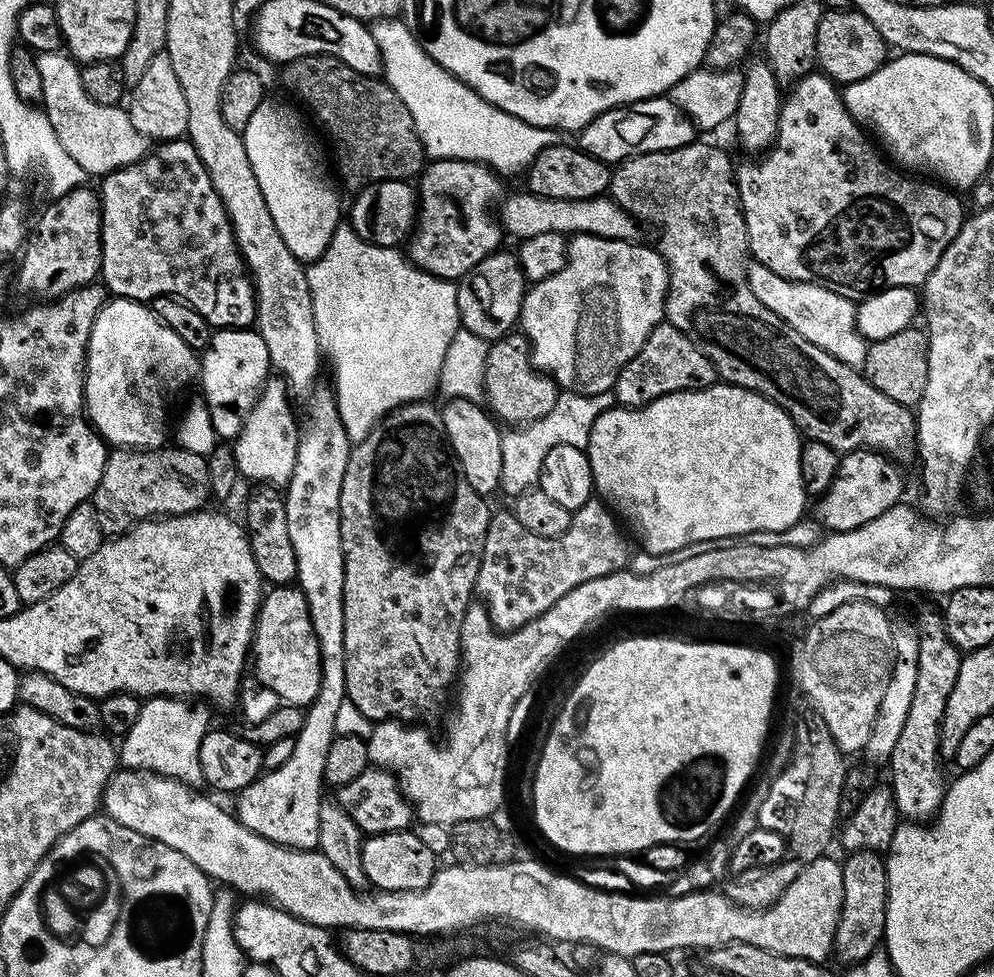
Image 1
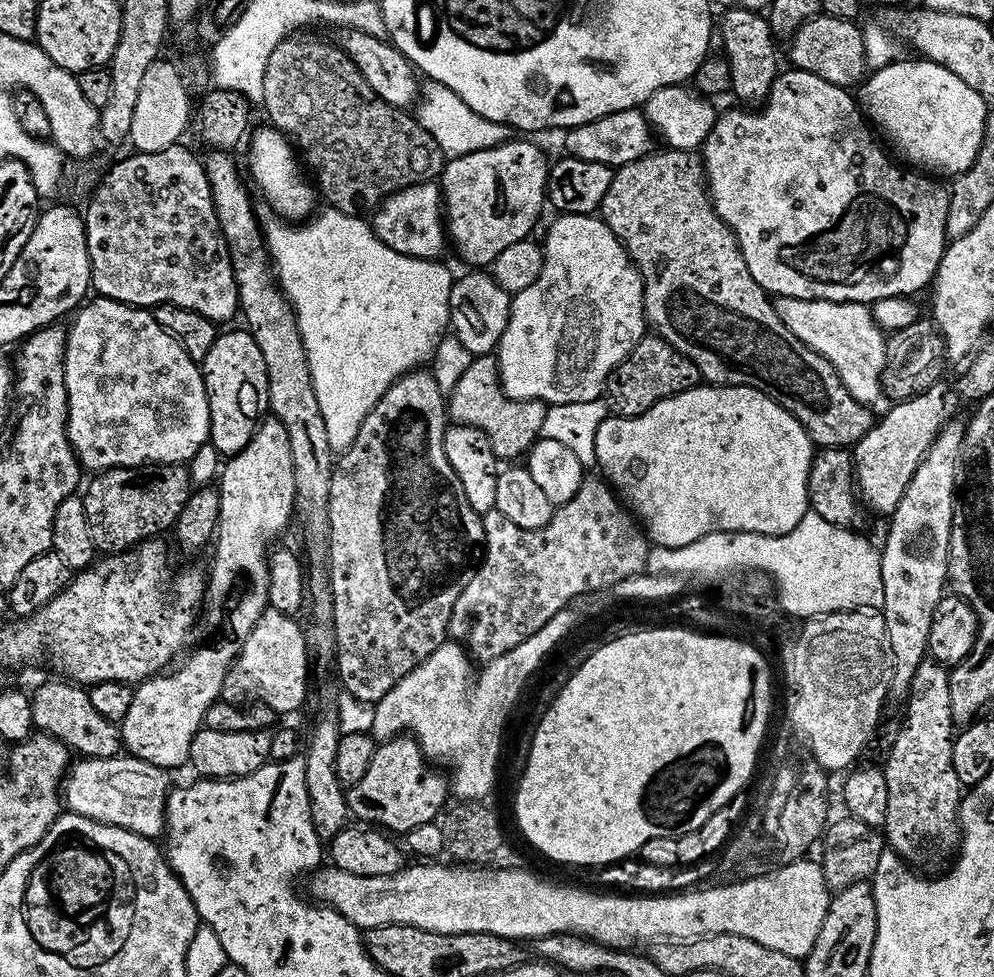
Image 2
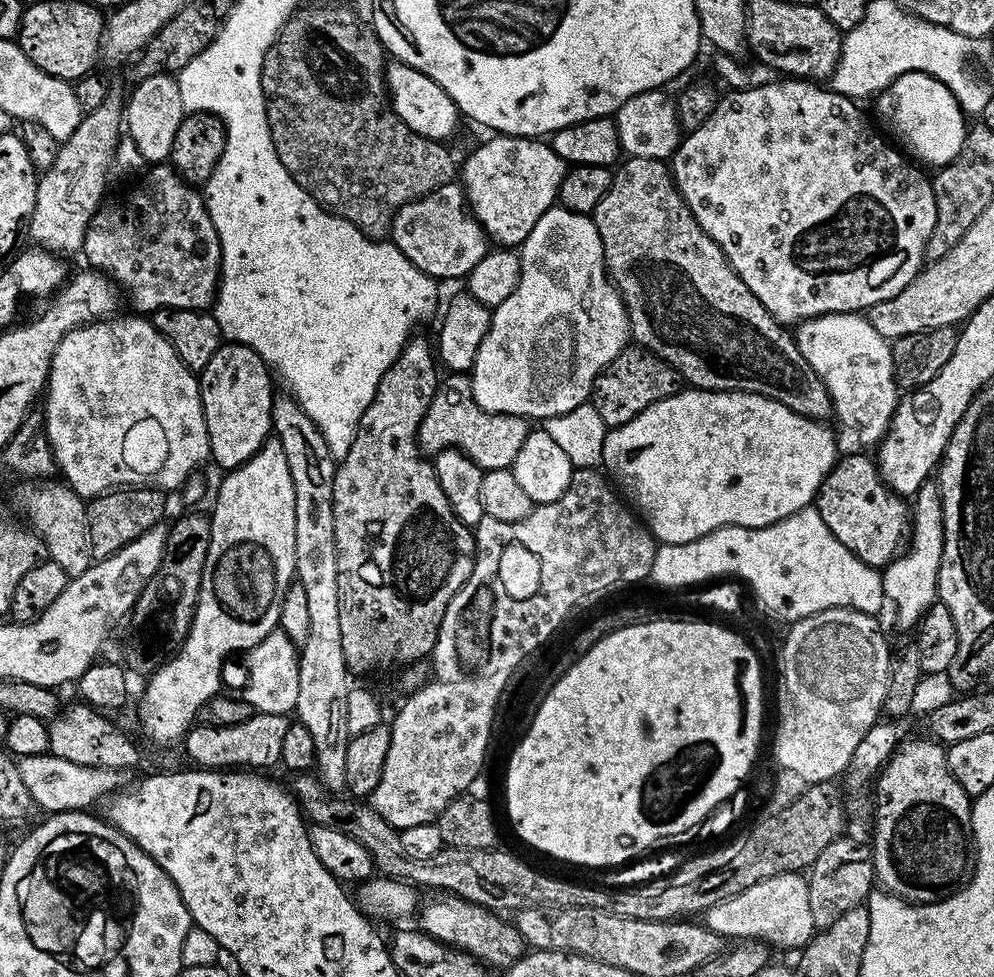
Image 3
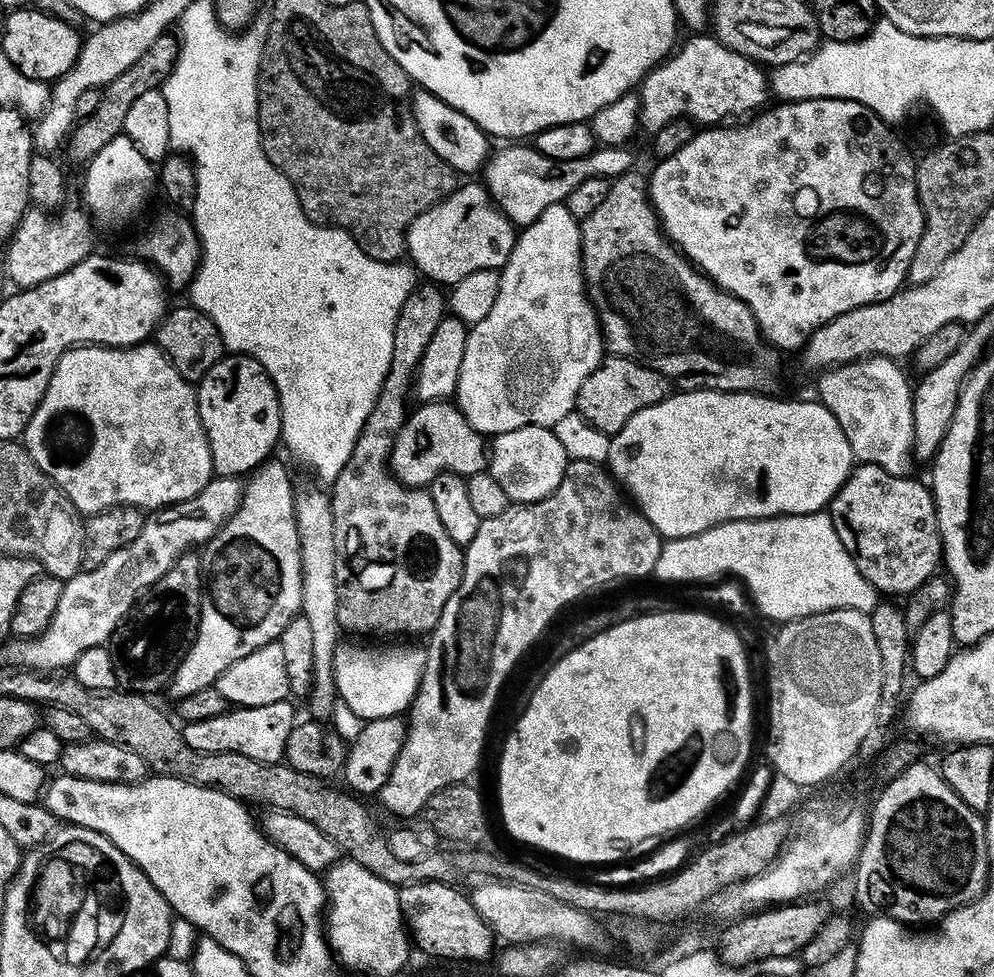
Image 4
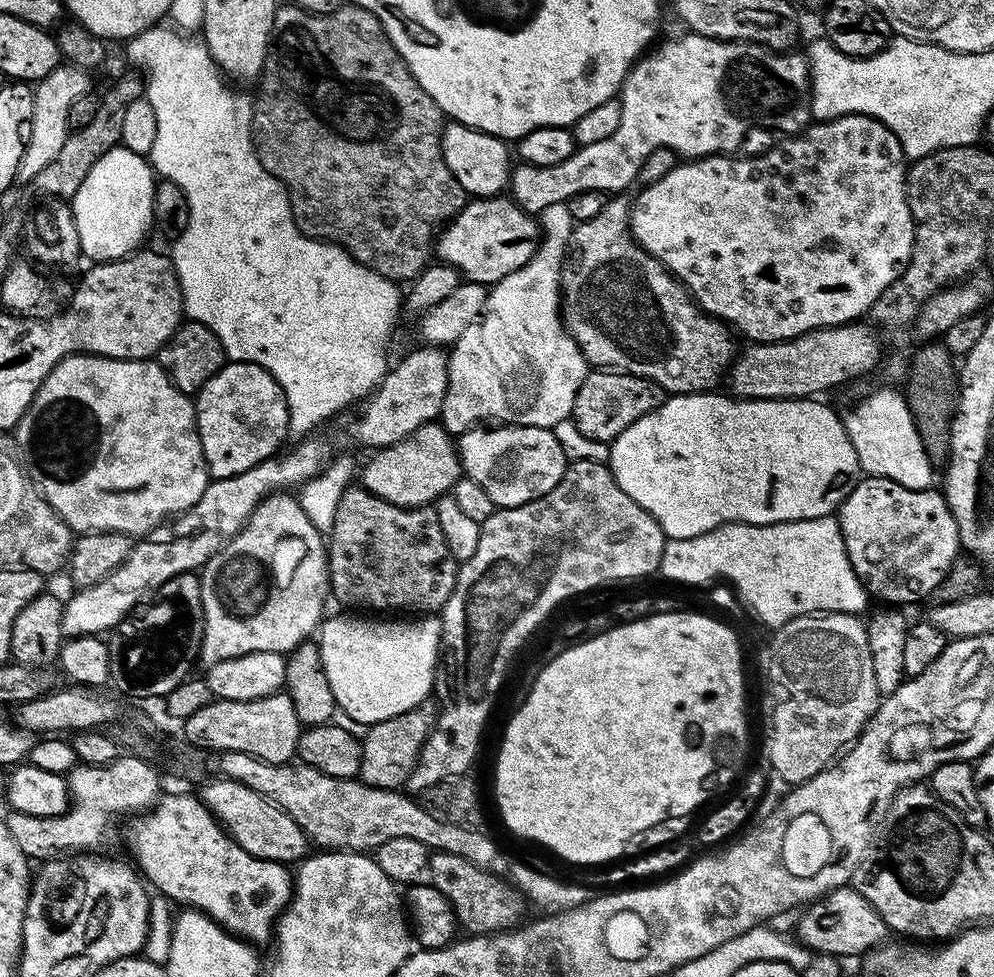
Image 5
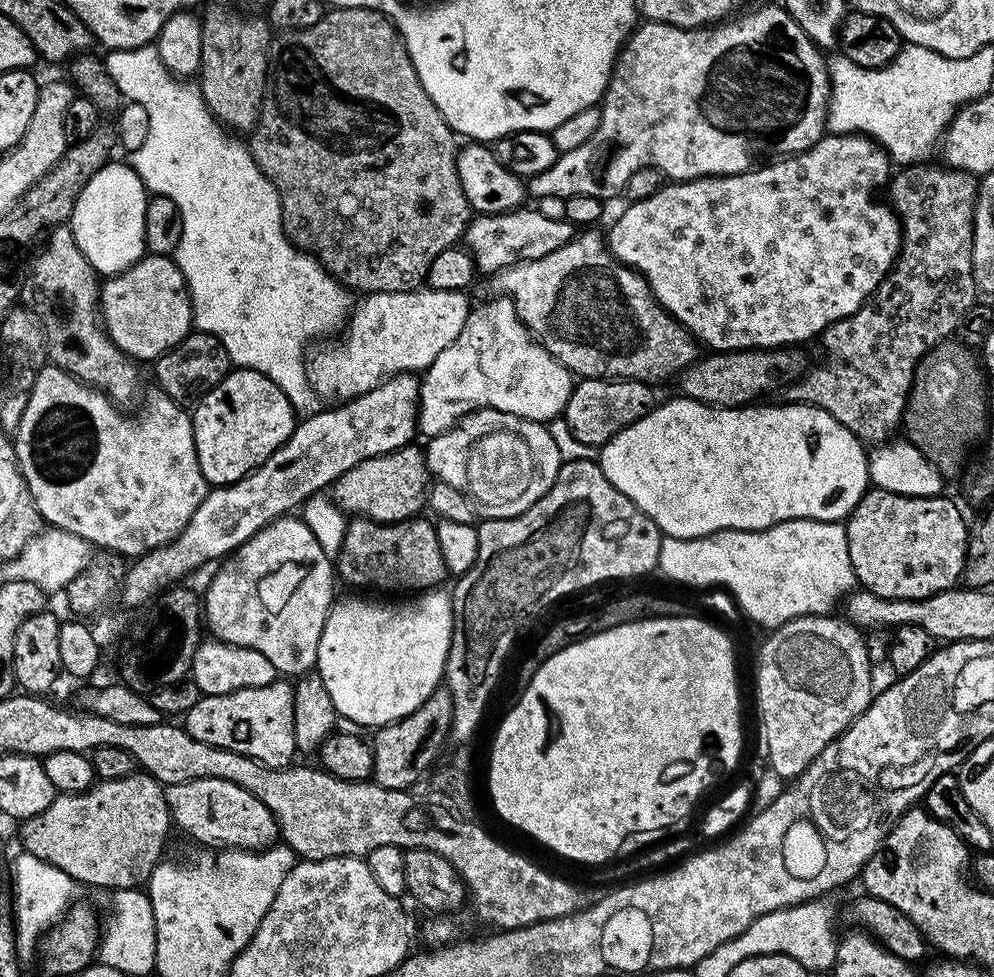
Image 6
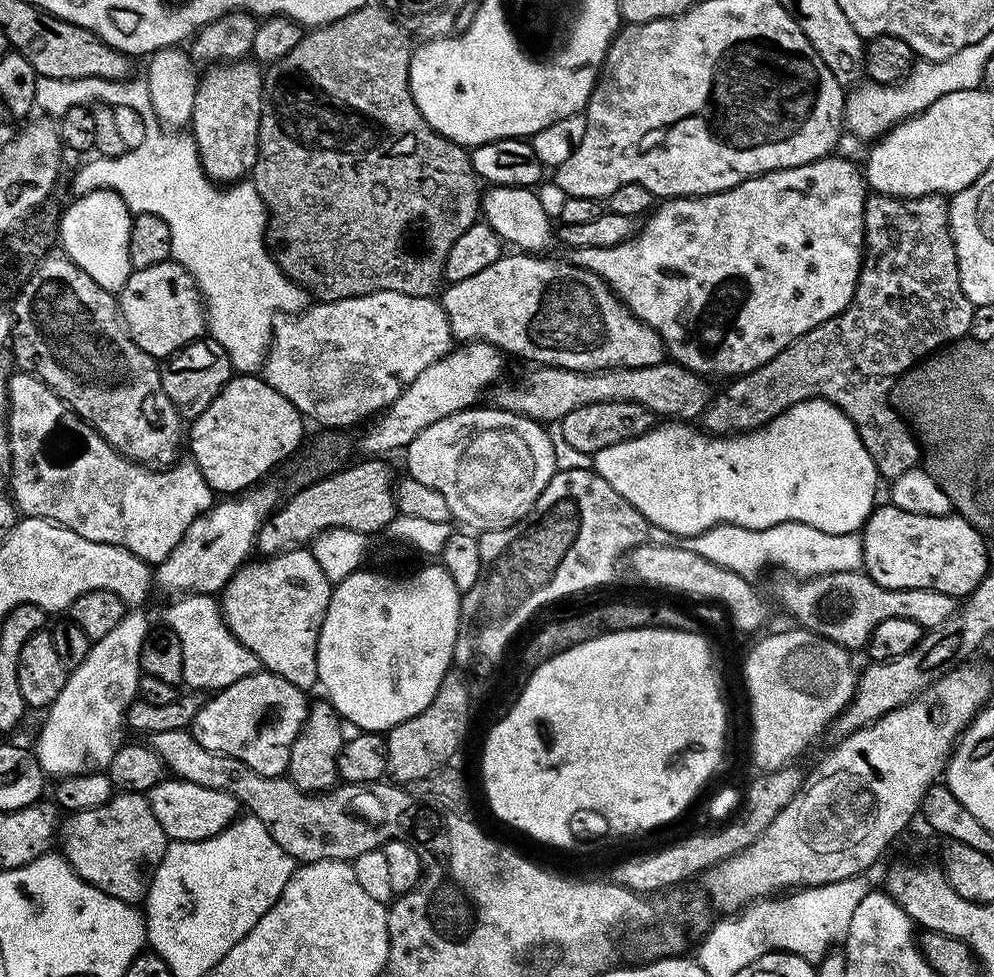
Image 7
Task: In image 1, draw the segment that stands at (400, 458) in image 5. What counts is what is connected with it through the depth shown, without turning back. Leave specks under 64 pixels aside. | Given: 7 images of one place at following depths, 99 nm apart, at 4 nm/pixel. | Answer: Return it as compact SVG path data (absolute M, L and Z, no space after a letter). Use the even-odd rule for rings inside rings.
M513 330L501 340L489 343L484 367L484 400L497 421L508 426L532 424L554 410L554 402L560 394L561 389L556 387L552 377L533 366L532 350L519 331Z

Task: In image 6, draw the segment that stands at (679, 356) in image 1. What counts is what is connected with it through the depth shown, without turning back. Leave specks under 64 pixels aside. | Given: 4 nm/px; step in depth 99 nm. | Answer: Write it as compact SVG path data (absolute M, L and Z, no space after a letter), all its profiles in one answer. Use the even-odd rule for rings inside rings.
M581 379L573 387L566 402L562 419L570 426L570 434L578 442L586 442L599 449L622 434L626 426L634 426L638 418L646 418L658 403L658 397L652 393L653 385L643 380L585 380Z

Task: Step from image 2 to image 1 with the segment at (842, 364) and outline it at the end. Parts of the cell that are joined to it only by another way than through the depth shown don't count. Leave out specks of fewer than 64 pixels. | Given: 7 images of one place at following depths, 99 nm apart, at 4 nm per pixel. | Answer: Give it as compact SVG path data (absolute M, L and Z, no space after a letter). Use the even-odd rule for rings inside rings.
M755 262L749 263L747 269L750 290L754 290L754 298L758 298L766 310L774 310L778 318L794 326L794 330L798 330L806 342L814 342L814 346L826 350L826 354L838 358L843 364L857 370L863 369L869 341L856 325L857 305L853 301L821 284L787 280Z

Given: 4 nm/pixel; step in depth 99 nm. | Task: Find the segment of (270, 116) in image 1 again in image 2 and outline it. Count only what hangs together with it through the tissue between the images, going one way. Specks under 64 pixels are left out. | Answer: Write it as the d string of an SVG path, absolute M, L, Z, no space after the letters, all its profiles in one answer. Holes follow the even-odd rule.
M263 126L251 133L248 144L248 162L261 192L268 199L277 217L288 222L300 222L313 215L318 192L311 183L304 181L305 169L298 159L297 149L291 140L277 128ZM256 132L256 133L255 133ZM252 140L252 141L251 141ZM297 160L297 161L296 161ZM301 168L301 169L300 169ZM304 171L304 172L303 172ZM304 216L304 217L303 217Z

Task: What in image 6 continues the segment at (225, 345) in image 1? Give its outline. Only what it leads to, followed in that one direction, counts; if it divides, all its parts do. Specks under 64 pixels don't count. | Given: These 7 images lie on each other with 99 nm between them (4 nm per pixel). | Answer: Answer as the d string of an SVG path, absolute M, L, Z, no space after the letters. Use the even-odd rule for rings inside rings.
M238 367L229 370L226 378L194 405L190 415L198 466L202 466L209 486L233 484L262 466L298 423L298 413L278 385L258 370Z

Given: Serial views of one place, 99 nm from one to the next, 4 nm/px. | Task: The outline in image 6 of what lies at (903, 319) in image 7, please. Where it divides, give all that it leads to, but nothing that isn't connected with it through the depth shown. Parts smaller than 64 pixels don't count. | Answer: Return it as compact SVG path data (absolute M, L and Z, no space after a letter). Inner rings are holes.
M917 162L901 167L897 171L900 173L891 177L886 188L887 199L900 220L902 233L902 254L897 256L892 271L861 308L828 325L820 333L818 340L824 343L824 361L813 363L799 380L786 388L789 401L807 402L826 410L868 446L885 443L893 435L891 432L901 427L904 403L912 391L912 379L920 359L955 333L962 322L962 314L966 314L966 310L978 300L976 279L972 273L977 177L960 168L927 168L926 165Z

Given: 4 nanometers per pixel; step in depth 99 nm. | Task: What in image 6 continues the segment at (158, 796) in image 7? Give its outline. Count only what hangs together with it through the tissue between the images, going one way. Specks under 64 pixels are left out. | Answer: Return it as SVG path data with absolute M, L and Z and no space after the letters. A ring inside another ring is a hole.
M222 778L178 782L165 787L164 797L173 825L204 844L200 846L205 849L263 850L277 843L280 827L270 810L266 810L250 790L242 790L242 786L234 786L234 782L226 782Z

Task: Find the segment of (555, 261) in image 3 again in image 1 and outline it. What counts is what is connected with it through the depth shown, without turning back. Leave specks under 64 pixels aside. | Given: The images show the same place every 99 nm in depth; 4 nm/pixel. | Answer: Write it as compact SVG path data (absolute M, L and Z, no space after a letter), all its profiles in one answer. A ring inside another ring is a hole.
M573 235L568 240L568 261L558 270L558 274L550 274L550 278L535 281L525 291L520 319L518 321L519 331L528 340L528 347L532 350L532 364L540 372L545 372L551 376L556 387L565 392L577 392L583 396L593 396L603 392L611 392L622 366L642 350L650 330L658 326L665 319L664 299L668 293L668 267L664 265L664 260L655 247L647 248L641 242L631 240L611 240L610 238L598 238L597 236L577 236Z

